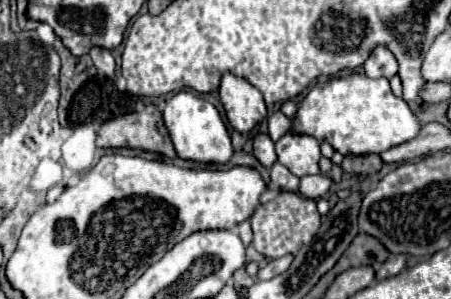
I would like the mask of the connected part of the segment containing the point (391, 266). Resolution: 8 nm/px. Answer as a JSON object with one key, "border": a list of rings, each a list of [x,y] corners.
{"border":[[[397,255],[397,259],[391,257],[389,261],[385,261],[377,269],[377,279],[385,279],[385,277],[391,277],[391,275],[397,275],[399,271],[405,269],[405,263],[407,263],[407,255]]]}

